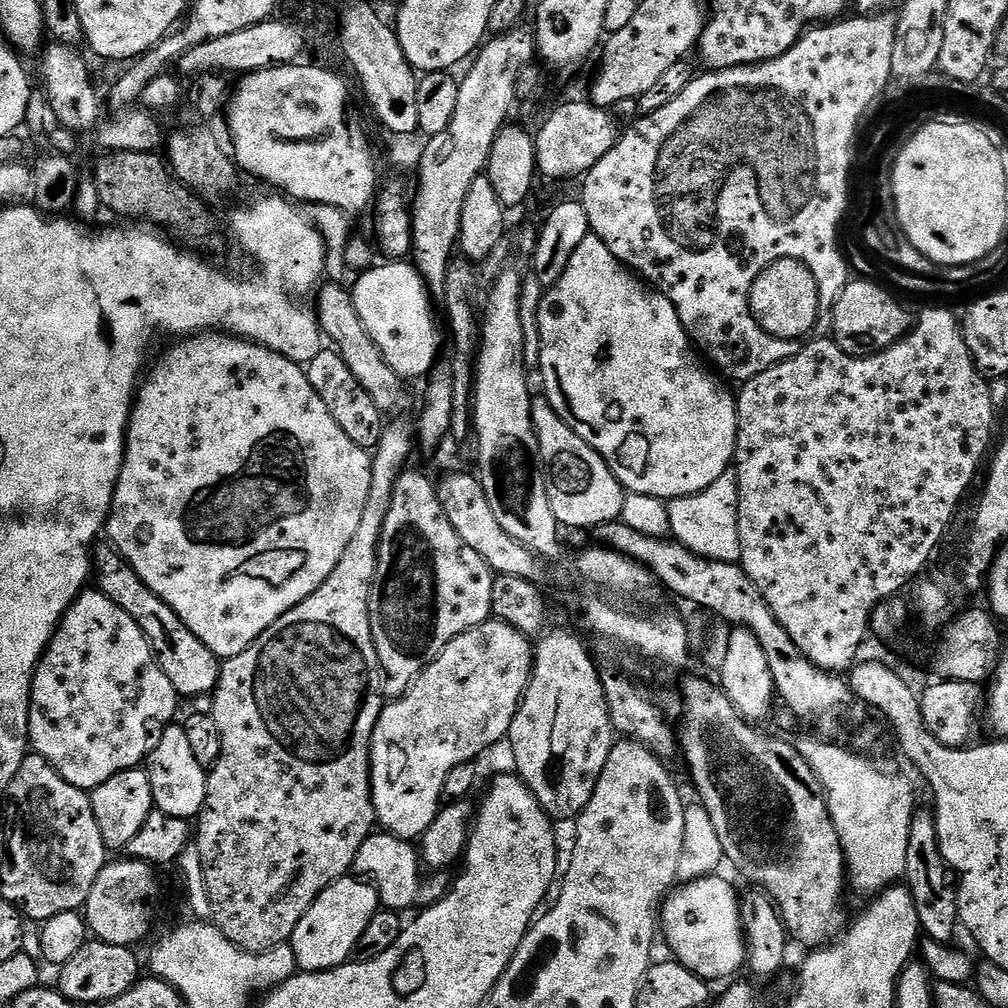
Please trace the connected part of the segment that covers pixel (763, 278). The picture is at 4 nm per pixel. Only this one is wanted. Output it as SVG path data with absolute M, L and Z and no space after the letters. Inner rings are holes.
M778 259L752 281L749 312L753 321L775 340L802 340L820 318L820 295L809 268L798 259Z

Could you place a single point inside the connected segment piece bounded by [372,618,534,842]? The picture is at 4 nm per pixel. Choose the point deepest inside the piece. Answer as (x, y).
(465, 701)

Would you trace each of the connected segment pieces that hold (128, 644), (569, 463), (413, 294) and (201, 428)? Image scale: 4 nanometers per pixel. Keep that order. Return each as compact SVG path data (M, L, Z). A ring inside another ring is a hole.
M85 590L66 610L66 614L60 620L60 625L56 627L56 632L52 635L52 640L48 644L43 658L36 664L36 672L32 676L28 738L35 755L46 758L46 762L50 762L50 766L54 766L56 773L62 778L66 778L66 782L85 790L91 790L102 786L102 782L114 778L114 774L141 767L147 761L148 754L154 750L154 746L160 741L162 734L168 729L168 725L177 719L176 703L178 703L178 697L174 686L170 686L170 678L166 678L166 674L162 674L150 642L146 642L142 630L138 630L138 622L134 622L134 618L130 618L130 614L126 614L126 610L122 610L122 606L114 606L114 602L110 602L110 598L106 598L106 594L102 594L98 590Z
M536 398L532 401L532 422L540 443L539 455L552 460L552 476L547 481L550 510L554 510L557 525L568 528L589 528L595 530L601 524L620 520L622 502L626 489L618 482L610 466L590 445L578 438L562 418L552 409L548 401Z
M384 262L381 265L381 268L373 266L361 271L356 287L351 290L358 318L362 318L366 334L374 338L390 370L409 381L427 377L438 363L440 350L440 330L428 287L411 263Z
M219 331L205 332L194 336L177 339L156 360L156 369L143 377L136 394L136 402L132 405L132 416L128 420L128 433L124 439L124 461L118 474L118 482L112 499L112 510L108 514L106 536L109 536L111 547L115 548L126 563L135 570L138 578L146 582L182 622L201 640L221 661L231 656L242 654L246 646L250 646L260 635L286 610L298 606L338 566L342 554L346 554L346 546L350 546L350 538L358 530L358 522L362 519L362 510L370 493L372 456L369 449L354 446L350 438L334 422L330 410L326 410L322 398L310 386L308 373L301 365L290 362L290 358L282 358L261 344L253 344L251 340L242 340Z

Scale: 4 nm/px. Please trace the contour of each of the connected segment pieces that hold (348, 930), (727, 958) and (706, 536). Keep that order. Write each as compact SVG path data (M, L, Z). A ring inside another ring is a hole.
M349 874L336 880L302 914L302 922L294 926L291 946L294 950L296 966L300 972L329 972L349 963L355 953L358 938L362 938L366 926L370 926L370 918L381 907L380 894L369 881Z
M720 874L681 883L662 905L662 936L668 939L676 955L673 957L695 976L709 982L720 980L723 976L735 977L735 972L746 964L744 923L740 921L741 903L741 897L736 897L731 882L723 880Z
M729 470L698 494L680 496L668 504L672 536L677 544L707 560L737 563L740 558L738 534L738 478Z

